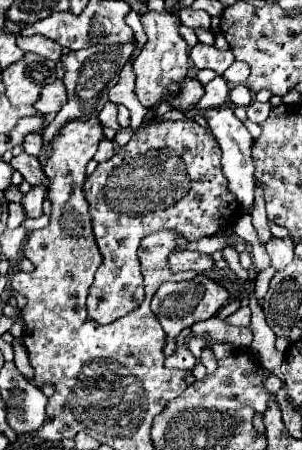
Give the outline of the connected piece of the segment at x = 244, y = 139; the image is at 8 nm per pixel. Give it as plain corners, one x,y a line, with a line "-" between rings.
228,106
208,108
204,112
204,118
206,118
212,134
216,136
220,150
222,150
222,172
228,178
228,188
236,194
242,208
246,210
254,202
254,178
252,178
254,176
254,164
252,164
252,158
250,158
252,136

